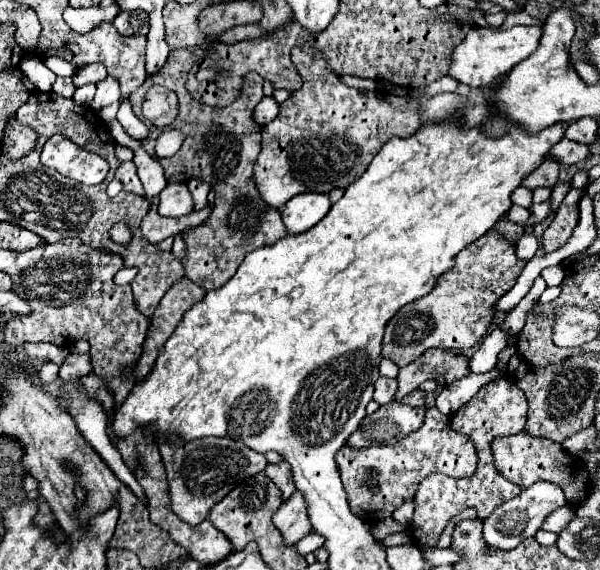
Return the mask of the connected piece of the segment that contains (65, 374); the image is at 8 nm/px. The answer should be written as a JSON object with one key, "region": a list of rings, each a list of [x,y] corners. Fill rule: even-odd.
{"region":[[[69,354],[65,364],[59,368],[59,376],[61,380],[73,380],[73,378],[81,378],[93,372],[91,366],[91,354]]]}

